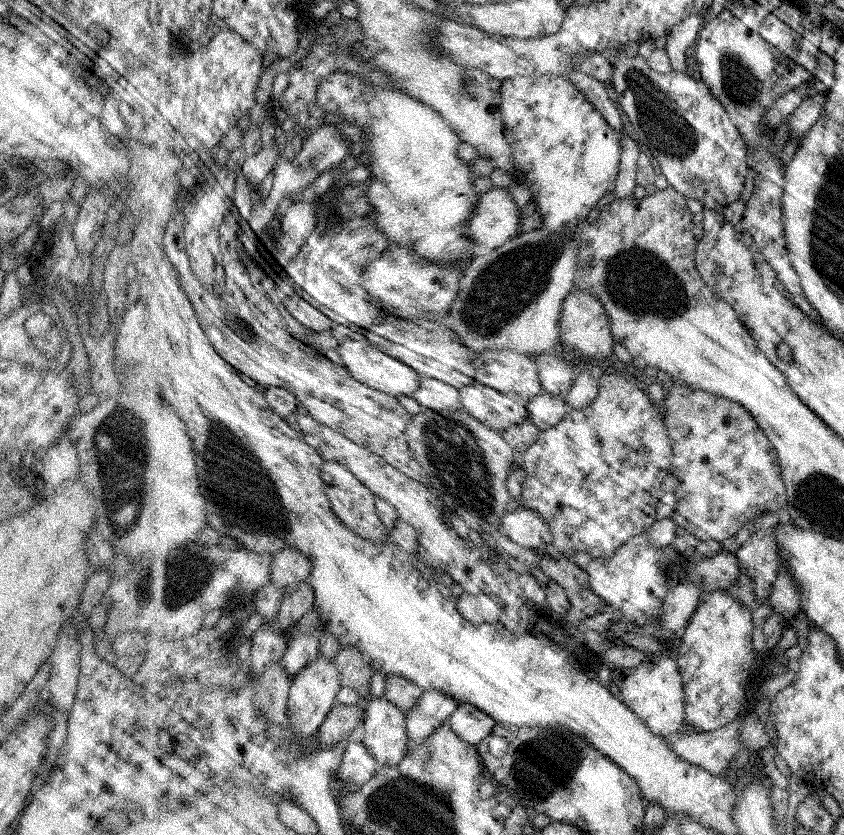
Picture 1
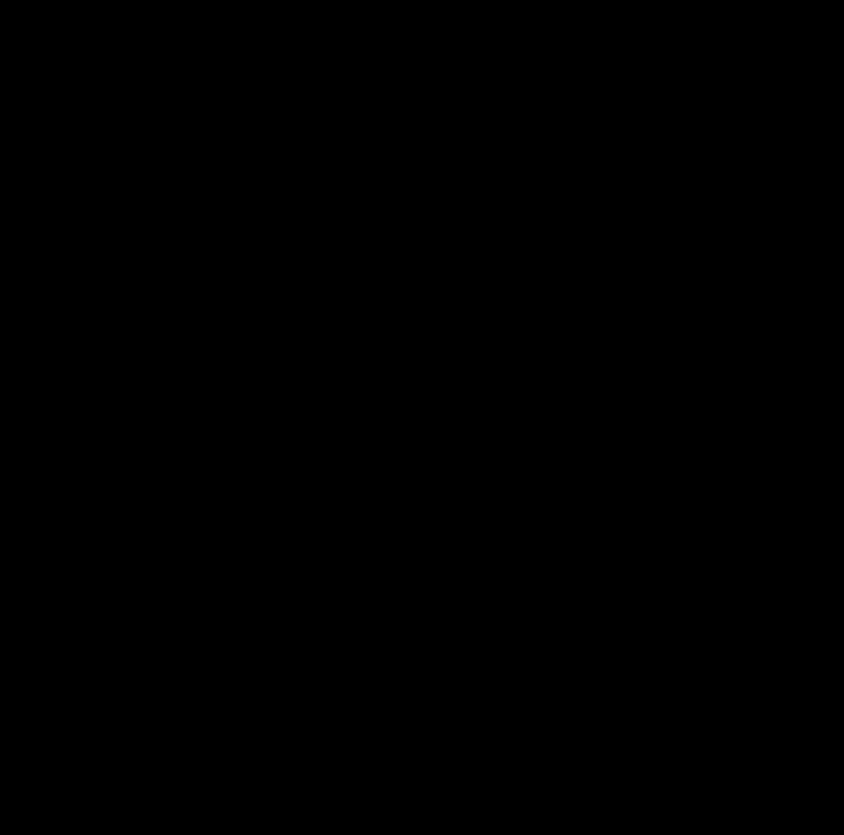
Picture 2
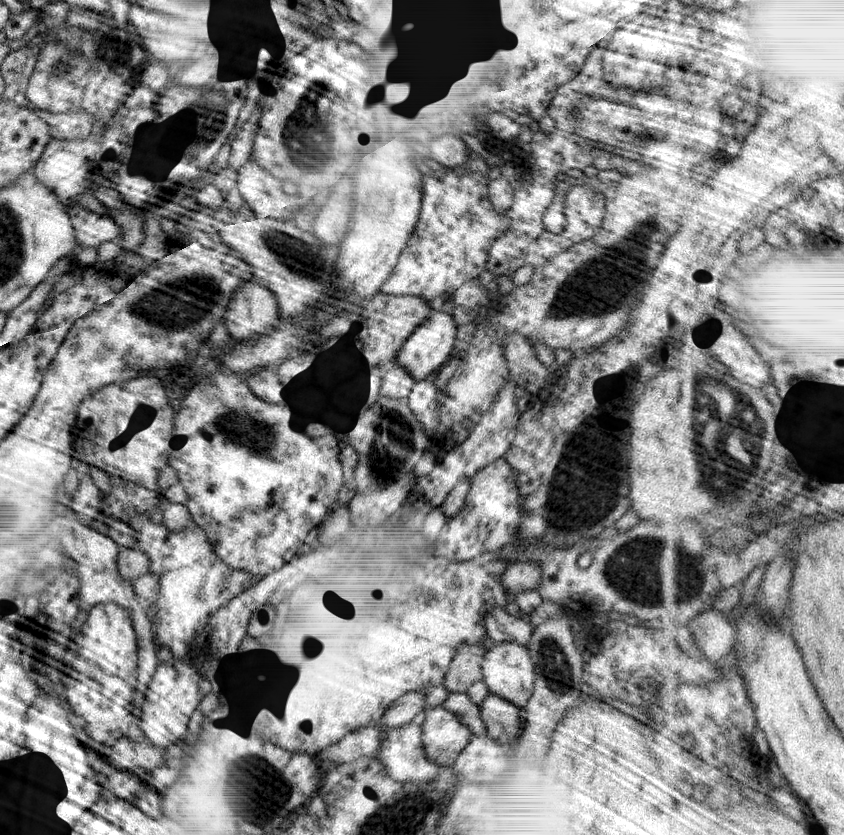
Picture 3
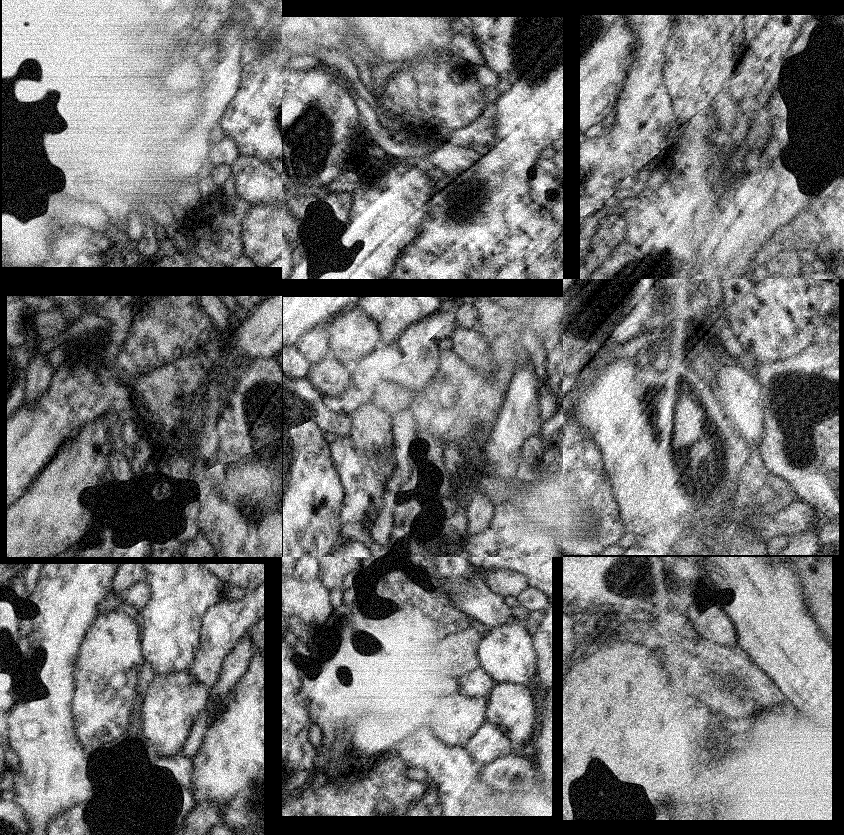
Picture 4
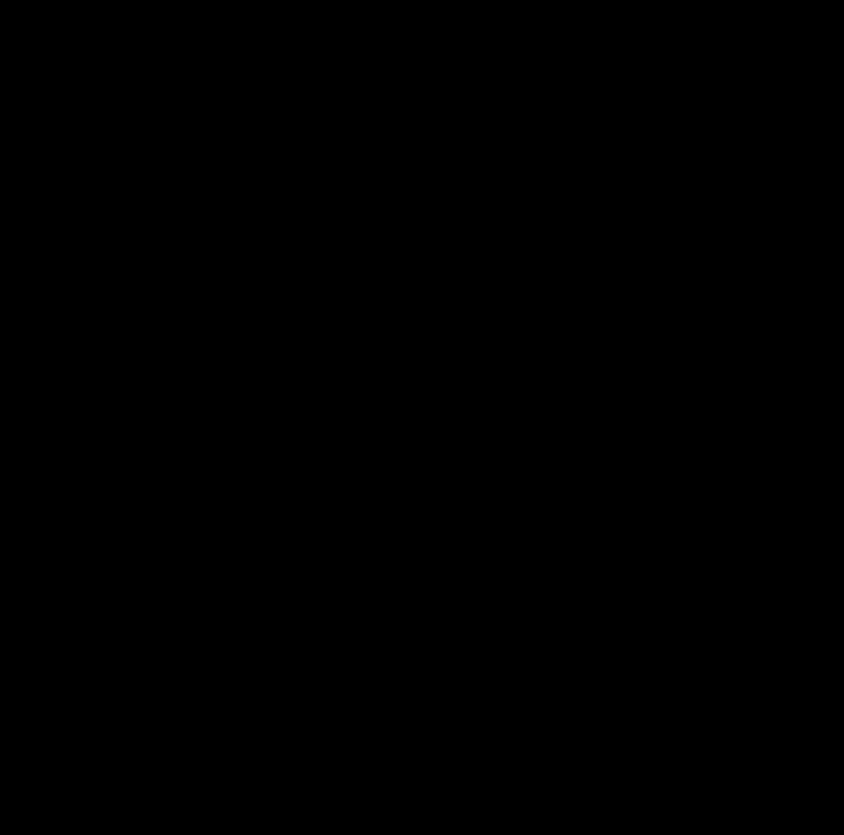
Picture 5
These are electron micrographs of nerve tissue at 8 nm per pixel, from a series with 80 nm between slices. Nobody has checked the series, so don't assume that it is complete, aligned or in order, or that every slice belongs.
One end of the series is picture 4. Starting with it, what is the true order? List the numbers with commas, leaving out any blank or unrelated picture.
4, 3, 1

